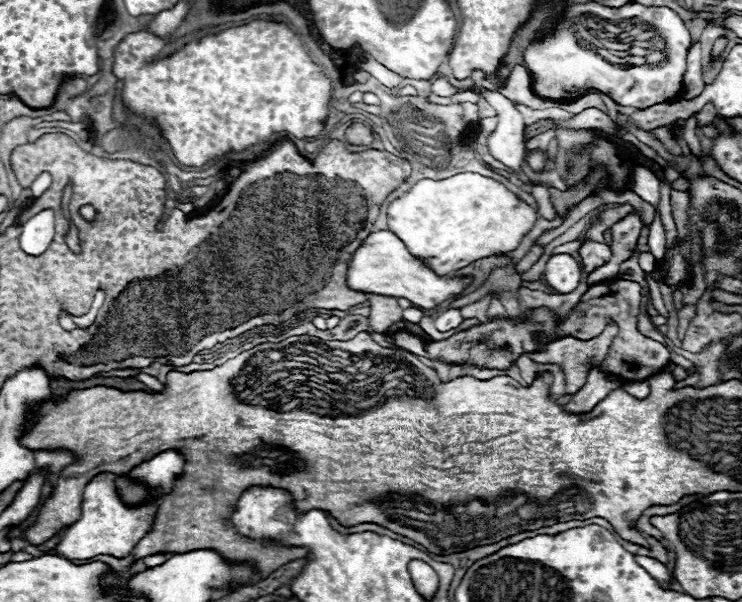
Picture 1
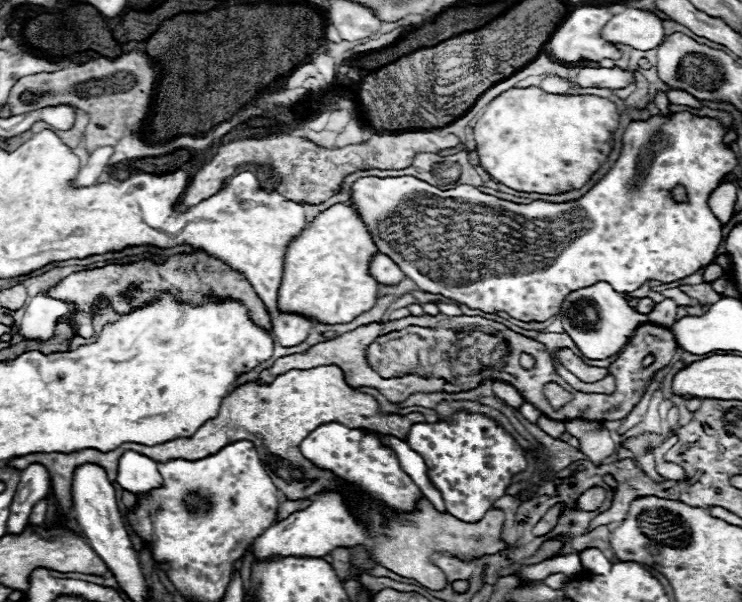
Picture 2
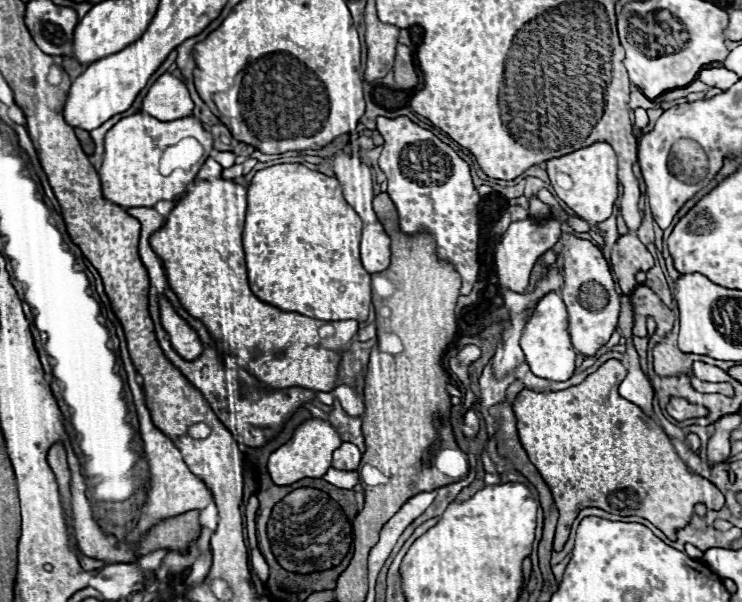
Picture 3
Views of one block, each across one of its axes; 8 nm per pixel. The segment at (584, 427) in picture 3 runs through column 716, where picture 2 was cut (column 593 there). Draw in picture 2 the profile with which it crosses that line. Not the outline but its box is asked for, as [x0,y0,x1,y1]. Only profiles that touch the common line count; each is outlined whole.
[580,488,606,510]

